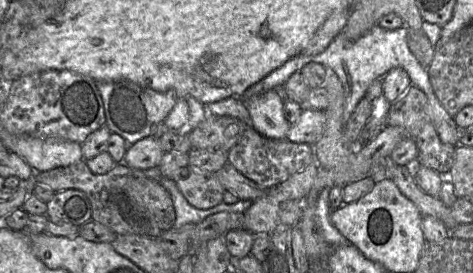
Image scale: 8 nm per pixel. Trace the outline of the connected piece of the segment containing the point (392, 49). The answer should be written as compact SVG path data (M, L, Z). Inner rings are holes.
M376 24L357 40L352 41L343 33L339 33L321 53L316 55L296 55L259 82L250 86L244 95L239 98L244 102L246 98L252 95L262 93L272 88L283 88L287 79L296 71L301 70L309 62L317 62L322 64L325 68L331 68L341 80L345 92L344 124L347 123L359 101L366 94L371 82L379 77L385 76L386 73L394 67L402 67L408 73L412 85L420 88L426 95L435 94L429 78L428 68L424 67L409 49L408 28L402 25L397 29L386 29Z

